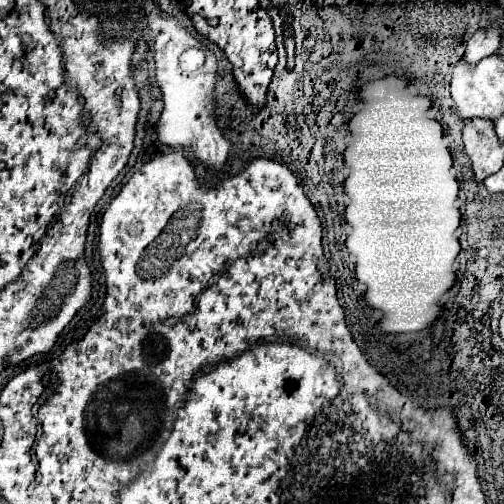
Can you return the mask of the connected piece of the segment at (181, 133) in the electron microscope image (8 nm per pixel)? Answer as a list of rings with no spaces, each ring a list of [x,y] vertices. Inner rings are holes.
[[[153,10],[153,20],[151,20],[151,28],[153,28],[153,36],[155,36],[155,64],[157,64],[157,84],[163,92],[163,114],[161,114],[161,122],[157,124],[157,134],[159,134],[159,140],[167,146],[187,146],[187,148],[193,148],[195,150],[195,158],[199,162],[203,162],[209,170],[219,170],[225,160],[227,160],[227,152],[229,152],[229,146],[231,142],[225,138],[223,130],[217,126],[217,120],[215,120],[215,82],[217,82],[217,58],[211,50],[207,50],[203,46],[203,42],[199,42],[195,36],[191,36],[187,32],[187,28],[177,20],[177,18],[163,18],[159,10]],[[187,48],[205,48],[205,54],[207,54],[207,60],[205,60],[205,66],[195,72],[195,74],[189,74],[185,76],[179,68],[179,56],[187,50]]]

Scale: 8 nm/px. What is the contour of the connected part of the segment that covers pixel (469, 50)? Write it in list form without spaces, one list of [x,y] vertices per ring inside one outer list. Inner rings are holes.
[[[489,26],[489,28],[479,28],[467,42],[465,48],[465,60],[471,64],[477,64],[481,58],[491,56],[497,52],[503,40],[503,30],[499,26]]]

